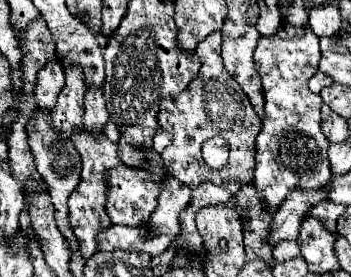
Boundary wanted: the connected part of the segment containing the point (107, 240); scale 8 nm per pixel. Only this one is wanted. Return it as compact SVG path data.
M168 176L166 182L164 182L164 186L162 186L162 194L158 196L158 206L156 206L154 214L150 216L150 222L146 222L146 226L138 226L138 228L110 224L108 230L98 232L98 250L100 252L110 252L110 250L138 250L138 252L146 252L150 256L162 254L168 248L168 244L180 234L178 216L190 204L190 192L192 190L186 188L182 182L178 182L178 178Z

